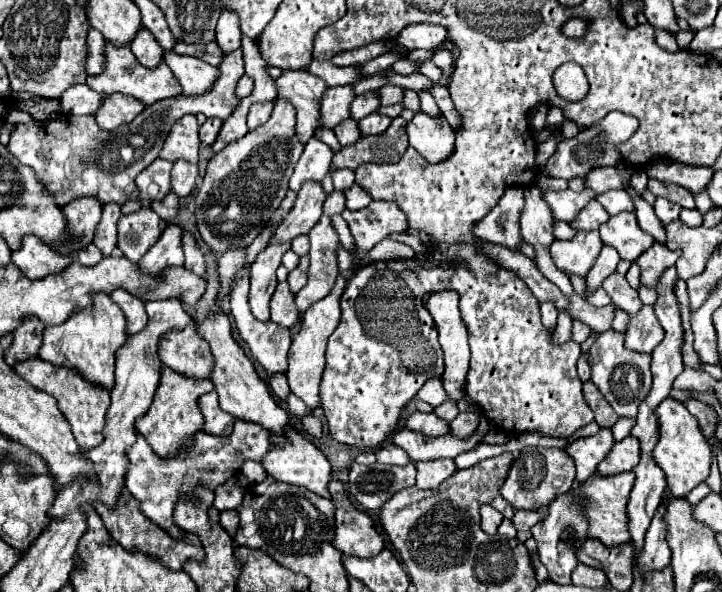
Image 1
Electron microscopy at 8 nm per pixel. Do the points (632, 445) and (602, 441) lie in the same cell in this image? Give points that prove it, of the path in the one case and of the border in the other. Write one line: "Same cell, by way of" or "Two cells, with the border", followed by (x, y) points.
Two cells, with the border (598, 473), (597, 466), (600, 463), (602, 463), (602, 461), (605, 458), (607, 458), (608, 453), (611, 452), (616, 442)

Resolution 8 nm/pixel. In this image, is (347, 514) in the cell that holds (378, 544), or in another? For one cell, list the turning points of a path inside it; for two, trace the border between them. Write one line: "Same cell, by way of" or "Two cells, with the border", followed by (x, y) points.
Same cell, by way of (364, 526)

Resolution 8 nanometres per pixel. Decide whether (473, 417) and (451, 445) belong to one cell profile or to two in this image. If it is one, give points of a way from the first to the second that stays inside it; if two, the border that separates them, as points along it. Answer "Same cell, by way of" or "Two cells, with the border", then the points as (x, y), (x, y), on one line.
Two cells, with the border (449, 433), (451, 436), (457, 436), (461, 439), (473, 436), (479, 428), (482, 416)

